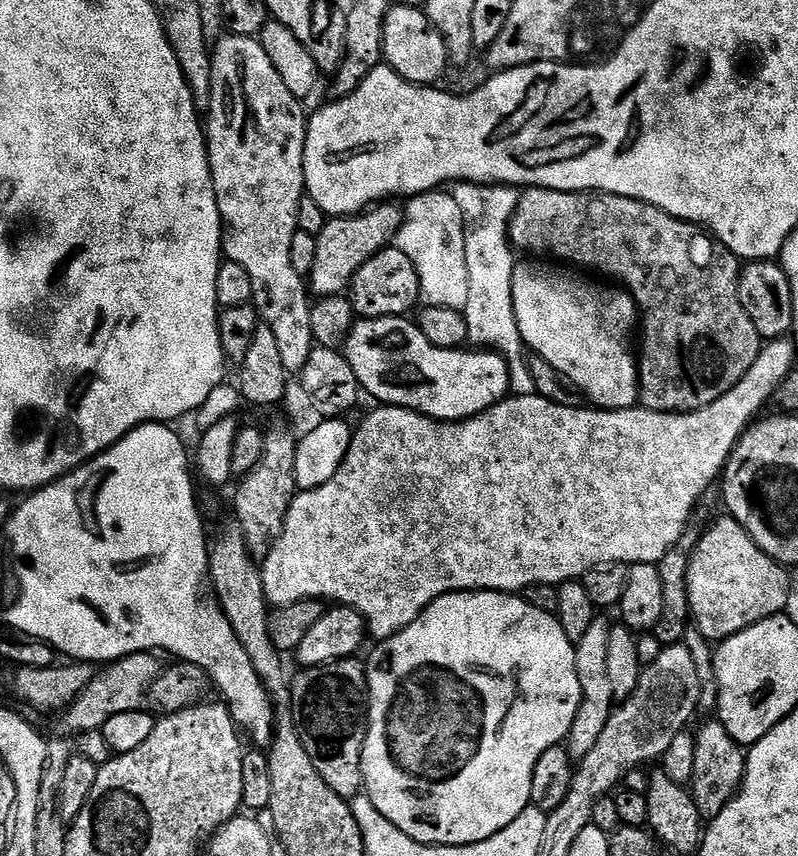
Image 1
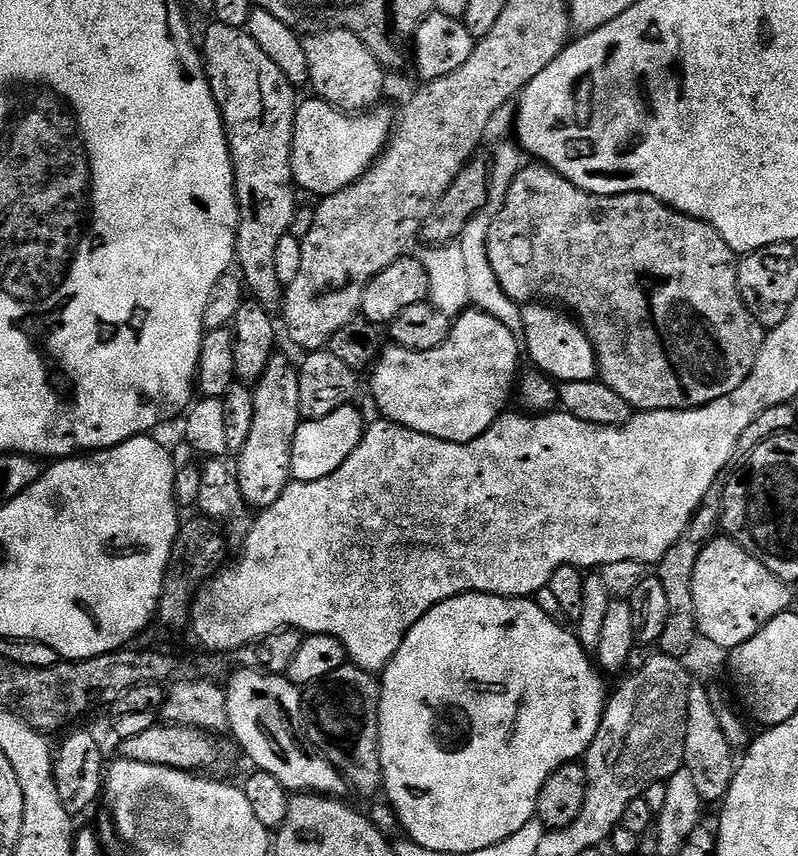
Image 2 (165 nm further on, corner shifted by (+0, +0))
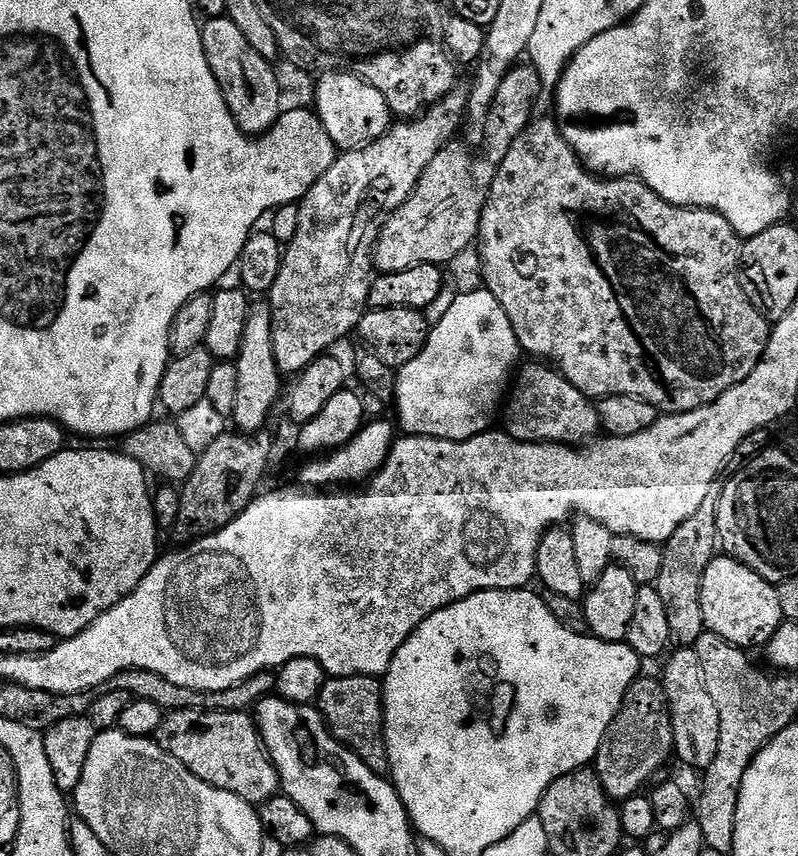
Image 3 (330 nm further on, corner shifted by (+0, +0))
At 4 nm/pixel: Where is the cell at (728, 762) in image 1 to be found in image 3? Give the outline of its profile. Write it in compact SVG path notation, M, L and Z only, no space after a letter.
M695 647L676 648L667 660L662 683L672 715L672 746L675 755L680 755L684 760L700 759L710 762L716 757L716 748L722 741L722 727L714 698L710 698L706 682L702 678L702 662L698 662Z

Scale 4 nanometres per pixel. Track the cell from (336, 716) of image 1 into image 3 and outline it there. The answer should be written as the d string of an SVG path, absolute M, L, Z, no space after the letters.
M341 676L329 679L318 701L323 723L334 739L351 750L370 770L389 771L384 745L384 685L375 676Z

